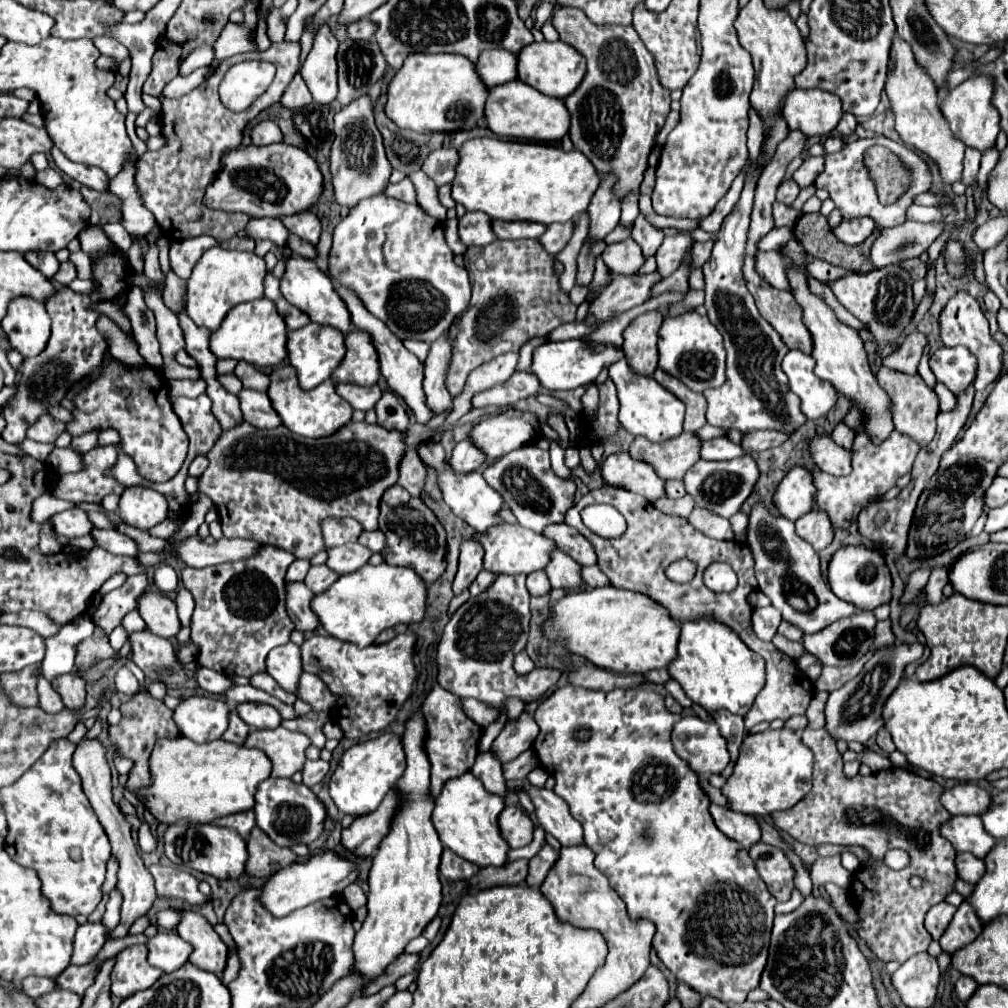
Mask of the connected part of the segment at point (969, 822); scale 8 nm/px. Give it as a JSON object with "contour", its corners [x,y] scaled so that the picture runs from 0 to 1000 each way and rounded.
{"contour":[[[945,810],[939,817],[934,819],[934,827],[945,837],[949,845],[963,845],[973,853],[989,837],[985,829],[977,827],[971,810]]]}

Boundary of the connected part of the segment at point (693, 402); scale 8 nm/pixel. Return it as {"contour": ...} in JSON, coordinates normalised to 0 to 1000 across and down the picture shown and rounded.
{"contour":[[[656,365],[650,367],[648,375],[650,375],[656,383],[660,383],[662,387],[666,387],[666,389],[682,403],[682,413],[680,413],[680,421],[678,421],[678,427],[680,427],[680,429],[689,429],[689,427],[693,427],[695,423],[699,423],[701,399],[699,399],[699,393],[697,393],[697,391],[684,387],[676,377],[668,375],[666,371],[658,369]]]}

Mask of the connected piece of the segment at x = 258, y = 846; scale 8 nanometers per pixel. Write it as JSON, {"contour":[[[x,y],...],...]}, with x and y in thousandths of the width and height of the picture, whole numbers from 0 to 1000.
{"contour":[[[253,821],[245,835],[247,853],[245,853],[245,867],[253,871],[271,869],[275,863],[281,863],[295,855],[295,847],[275,839],[261,823]]]}

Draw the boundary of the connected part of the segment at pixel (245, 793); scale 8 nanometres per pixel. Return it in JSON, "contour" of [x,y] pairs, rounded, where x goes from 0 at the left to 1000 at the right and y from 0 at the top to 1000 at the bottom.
{"contour":[[[184,730],[158,734],[150,748],[152,780],[140,784],[138,792],[148,806],[164,817],[174,817],[178,813],[209,815],[215,810],[251,802],[255,780],[269,770],[269,760],[267,750],[259,744],[223,734],[203,738],[193,738]]]}

